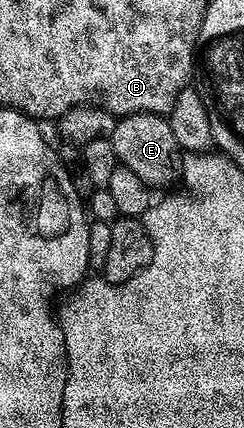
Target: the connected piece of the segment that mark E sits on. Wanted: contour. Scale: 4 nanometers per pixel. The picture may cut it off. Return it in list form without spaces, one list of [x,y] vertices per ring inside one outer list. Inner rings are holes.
[[[126,113],[120,118],[111,138],[115,155],[122,166],[139,175],[153,191],[165,189],[182,180],[181,159],[183,150],[171,131],[168,120],[159,113]]]

